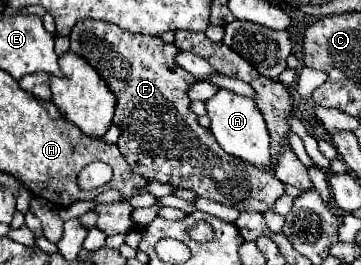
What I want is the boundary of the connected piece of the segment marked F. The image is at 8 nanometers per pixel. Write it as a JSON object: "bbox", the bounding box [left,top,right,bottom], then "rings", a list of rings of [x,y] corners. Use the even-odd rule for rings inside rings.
{"bbox":[70,20,286,212],"rings":[[[94,20],[78,22],[70,32],[70,40],[70,50],[84,56],[118,98],[112,122],[122,130],[118,148],[130,170],[148,180],[194,190],[200,198],[238,208],[240,212],[270,210],[274,202],[286,194],[282,182],[272,174],[226,154],[218,146],[214,134],[196,122],[196,114],[190,110],[190,98],[186,94],[196,78],[174,62],[174,54],[178,52],[174,44],[166,44],[156,36],[126,32],[110,22]]]}

